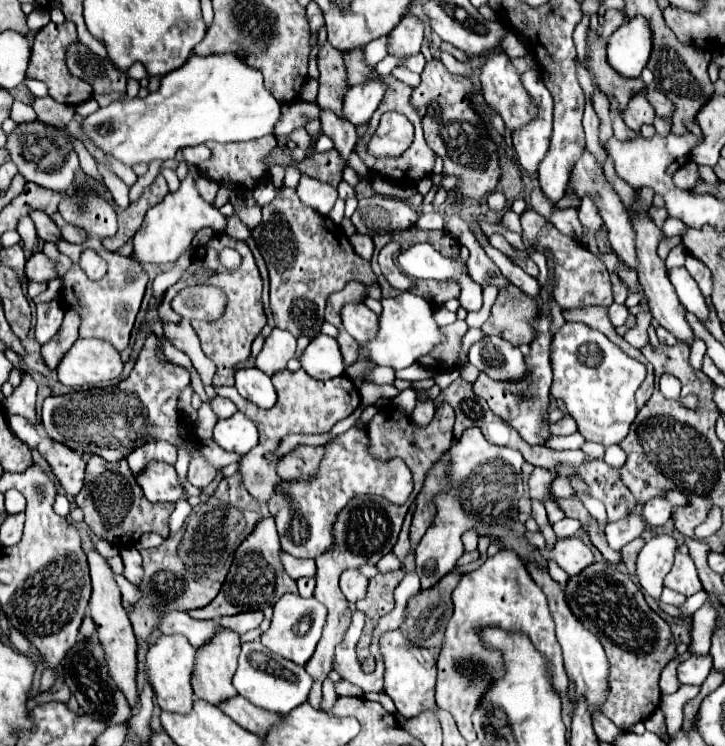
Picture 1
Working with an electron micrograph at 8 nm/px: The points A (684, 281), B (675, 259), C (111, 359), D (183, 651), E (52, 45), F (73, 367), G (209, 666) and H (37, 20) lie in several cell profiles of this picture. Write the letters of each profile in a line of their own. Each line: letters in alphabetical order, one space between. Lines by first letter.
A
B
C F
D
E
G
H

